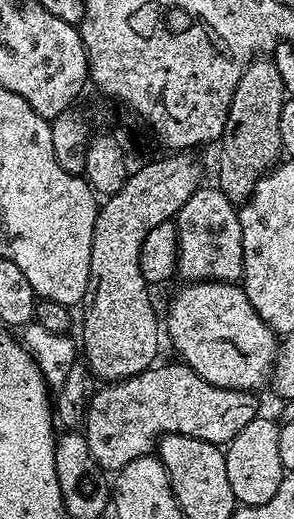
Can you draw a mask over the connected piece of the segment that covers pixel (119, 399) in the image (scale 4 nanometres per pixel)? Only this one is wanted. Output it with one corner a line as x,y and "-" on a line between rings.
174,361
171,365
154,365
143,373
135,374
127,379
120,379
116,381
108,382
107,384
98,386
93,392
93,400
89,403
87,409
87,417
83,424
83,434
87,445
91,449
91,457
95,457
95,461
102,467
102,470
107,473
116,473
121,471
123,468
130,464
131,461
138,459
143,455
150,454
158,444
161,438
166,435
181,435
187,437
195,437
196,440
207,441
208,443
216,443
218,445
227,445
230,440
238,435
239,431
243,429
243,426
250,423
253,419
258,416
259,403
257,401
258,396
254,392
239,391
239,390
227,390
219,386
213,386
207,381
203,381
202,378
198,377
198,374
194,370
190,369
189,366

